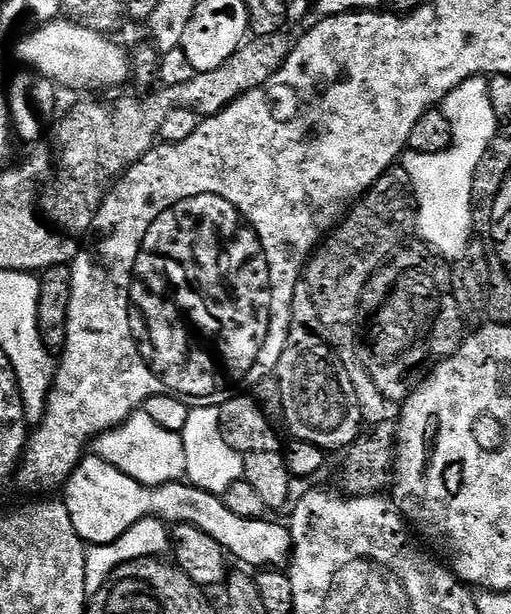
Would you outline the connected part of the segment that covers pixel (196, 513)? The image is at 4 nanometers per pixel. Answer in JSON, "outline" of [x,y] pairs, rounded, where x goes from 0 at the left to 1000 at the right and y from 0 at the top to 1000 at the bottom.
{"outline":[[[166,744],[123,795],[123,818],[139,836],[147,868],[155,868],[155,875],[174,888],[221,884],[276,845],[299,840],[331,855],[372,852],[397,862],[397,868],[421,875],[421,881],[429,881],[429,888],[454,909],[458,904],[468,915],[497,927],[542,927],[550,923],[550,915],[556,919],[568,909],[575,889],[564,857],[526,852],[524,844],[460,842],[434,811],[415,806],[399,792],[368,793],[366,788],[362,783],[323,787],[294,798],[225,757],[188,744]]]}

